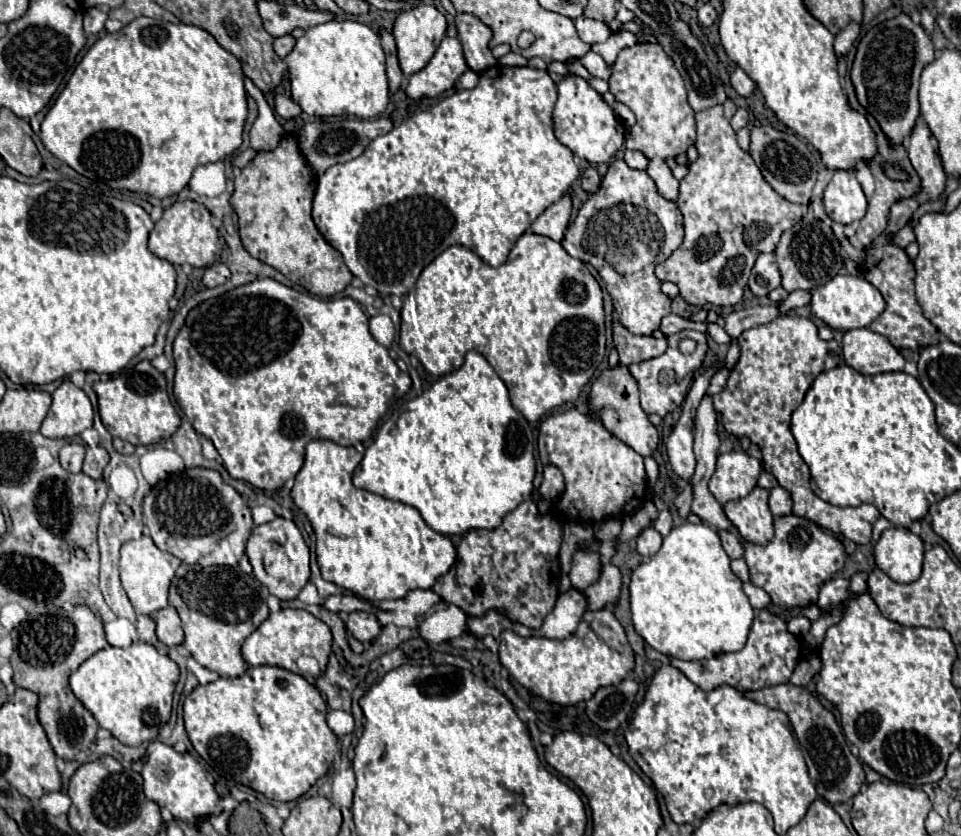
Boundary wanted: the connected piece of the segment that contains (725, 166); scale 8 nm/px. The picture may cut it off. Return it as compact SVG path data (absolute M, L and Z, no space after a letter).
M730 98L720 106L712 106L708 110L696 112L698 136L694 146L698 150L698 158L696 162L690 164L688 174L682 178L680 196L678 196L678 208L684 216L686 236L680 248L676 248L670 258L660 262L660 266L656 266L656 276L660 280L676 282L684 300L694 306L706 306L708 302L718 306L736 304L742 298L744 286L748 284L750 270L756 258L764 252L774 252L782 232L790 230L796 222L800 222L800 218L804 218L806 212L804 206L780 198L780 194L776 194L776 190L768 186L758 166L754 164L752 156L738 146L736 132L730 126L730 118L734 116L734 112L736 106Z

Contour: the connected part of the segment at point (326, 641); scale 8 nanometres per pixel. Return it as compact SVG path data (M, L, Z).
M280 610L276 614L270 614L244 642L244 660L250 666L262 666L262 664L270 664L270 666L280 666L286 668L290 672L298 672L296 660L298 656L306 654L306 656L314 656L320 664L320 668L326 668L328 662L328 654L330 654L330 646L332 646L332 634L330 628L314 618L310 612L306 610Z

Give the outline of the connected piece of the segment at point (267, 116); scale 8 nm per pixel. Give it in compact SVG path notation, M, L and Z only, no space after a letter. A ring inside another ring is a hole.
M248 78L244 80L244 84L246 84L248 94L256 100L258 110L260 110L260 114L250 130L250 144L254 150L274 150L286 132L284 132L282 124L276 120L274 110L264 100L264 94Z

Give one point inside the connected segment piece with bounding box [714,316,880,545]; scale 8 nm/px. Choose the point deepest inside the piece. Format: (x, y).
(780, 360)

